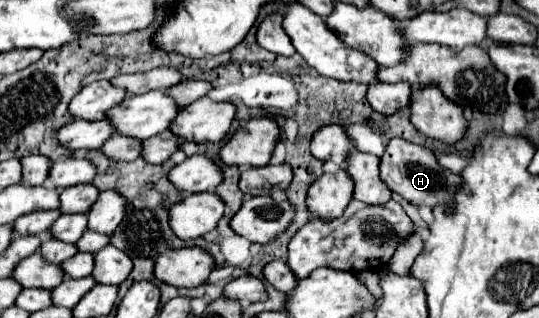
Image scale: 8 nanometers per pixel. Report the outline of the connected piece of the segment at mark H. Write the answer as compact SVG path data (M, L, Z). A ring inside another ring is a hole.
M392 138L380 158L380 178L384 180L384 184L392 190L398 192L402 198L406 198L408 202L420 206L422 202L428 208L434 208L442 202L450 202L452 192L458 188L458 174L452 174L448 170L444 170L438 162L436 156L430 148L412 144L404 138Z

